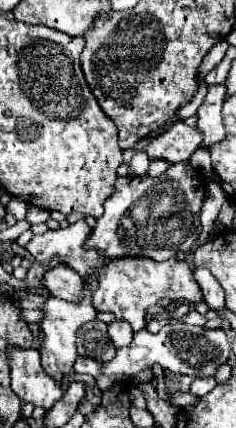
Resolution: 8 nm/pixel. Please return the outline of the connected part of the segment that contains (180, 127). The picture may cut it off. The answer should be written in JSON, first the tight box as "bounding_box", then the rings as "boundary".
{"bounding_box":[143,121,203,163],"boundary":[[[177,121],[167,131],[153,137],[143,151],[149,155],[151,161],[165,159],[169,163],[181,163],[181,161],[189,161],[189,157],[201,145],[201,141],[203,135],[195,127]]]}

